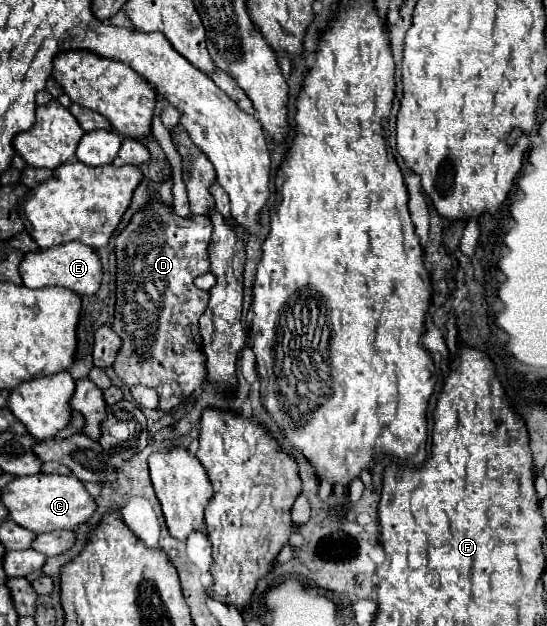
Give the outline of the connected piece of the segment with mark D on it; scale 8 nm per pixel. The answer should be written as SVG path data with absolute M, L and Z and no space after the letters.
M154 194L150 196L148 204L134 212L130 222L126 224L126 228L120 232L120 236L116 236L114 240L114 252L116 252L116 304L114 304L114 322L112 322L112 330L122 338L122 348L116 356L116 362L114 362L114 372L116 376L128 386L136 386L136 384L142 384L142 386L148 386L148 388L154 388L158 392L158 410L164 410L164 412L170 412L172 408L176 408L184 398L188 398L194 390L198 390L206 378L206 354L202 350L202 336L200 336L200 328L198 328L198 318L200 314L206 310L208 306L208 292L206 290L200 290L196 284L194 284L194 278L200 276L200 274L206 274L210 270L210 260L208 260L208 246L210 246L210 238L212 236L212 222L208 216L196 216L196 214L190 214L188 218L182 218L178 216L172 206L164 204L164 200L160 198L160 194Z

